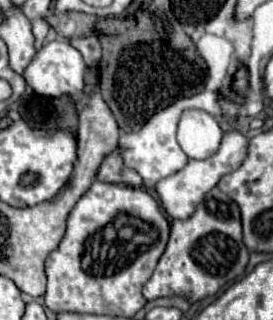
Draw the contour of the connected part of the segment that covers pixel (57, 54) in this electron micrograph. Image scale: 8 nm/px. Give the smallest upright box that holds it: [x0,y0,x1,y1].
[24,40,88,110]

